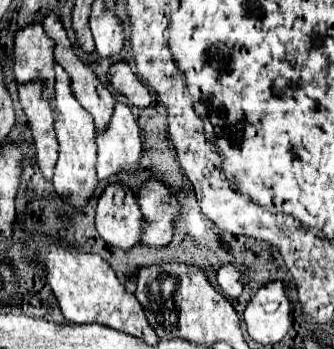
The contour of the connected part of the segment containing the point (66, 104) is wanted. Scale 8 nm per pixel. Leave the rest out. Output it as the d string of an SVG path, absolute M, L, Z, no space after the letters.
M55 64L55 132L59 140L59 160L55 166L53 186L59 198L73 206L83 206L97 188L97 144L93 118L81 108L71 90L71 78L65 74L61 64Z

